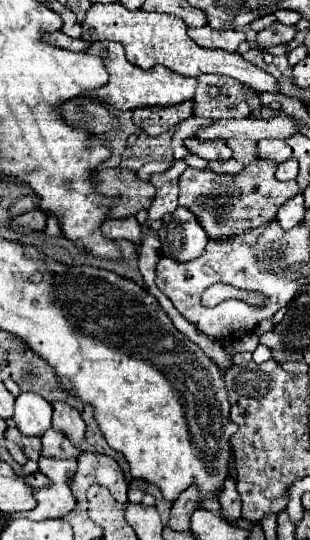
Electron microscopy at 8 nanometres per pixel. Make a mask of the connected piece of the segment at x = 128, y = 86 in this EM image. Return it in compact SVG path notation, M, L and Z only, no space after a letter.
M93 42L87 52L91 52L93 56L101 56L109 70L107 88L99 88L99 92L95 92L97 102L113 104L119 110L135 110L135 108L143 108L143 106L173 106L173 104L193 100L193 96L195 96L197 78L181 76L165 66L153 66L151 70L133 66L131 62L127 62L123 46L119 42Z

